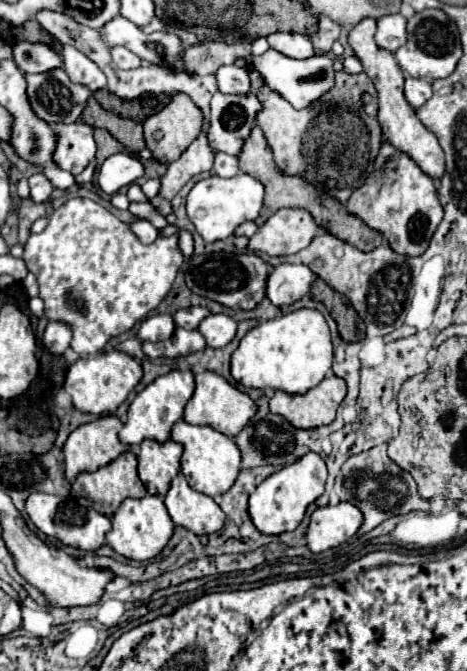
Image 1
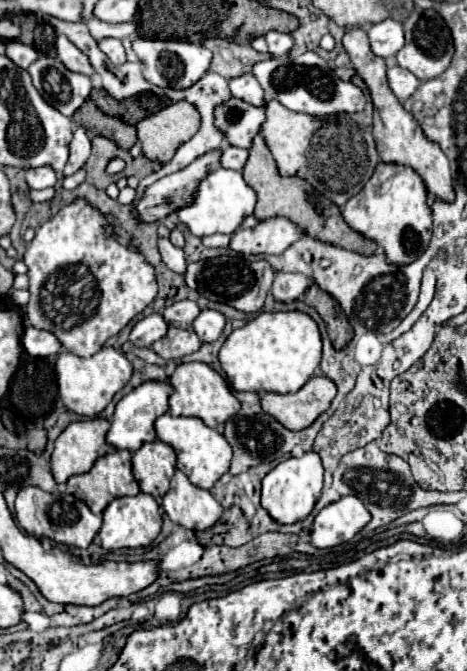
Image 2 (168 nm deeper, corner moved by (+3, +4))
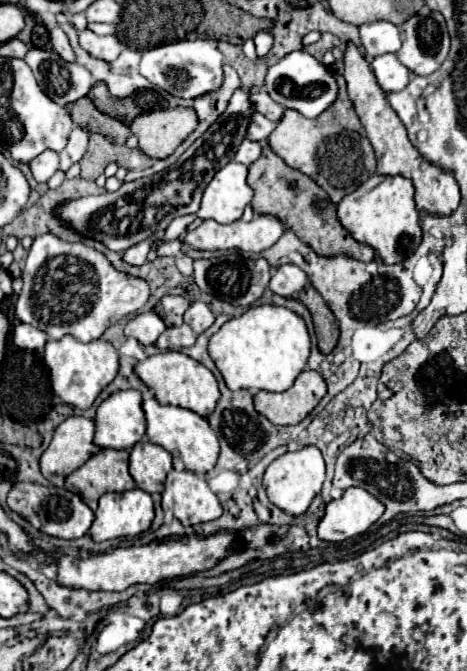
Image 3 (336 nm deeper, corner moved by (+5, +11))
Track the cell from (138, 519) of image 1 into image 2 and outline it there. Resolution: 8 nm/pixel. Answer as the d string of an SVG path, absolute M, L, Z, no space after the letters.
M138 493L134 497L118 497L104 509L104 523L98 531L100 545L104 549L122 549L122 547L146 547L150 545L162 527L162 517L158 513L158 503L152 495Z

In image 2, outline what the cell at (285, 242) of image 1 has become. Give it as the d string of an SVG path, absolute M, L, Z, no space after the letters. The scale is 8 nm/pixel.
M272 217L260 221L252 229L236 229L228 249L244 255L280 255L294 241L302 237L302 229L286 217Z

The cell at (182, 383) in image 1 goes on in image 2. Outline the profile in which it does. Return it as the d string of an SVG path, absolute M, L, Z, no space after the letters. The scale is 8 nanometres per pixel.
M148 381L130 391L126 397L122 397L116 403L114 415L110 419L110 429L106 433L106 443L112 445L114 449L128 449L130 453L138 451L144 443L156 441L156 431L154 431L154 419L158 415L168 413L168 397L172 393L172 387L168 383L158 383L158 381Z

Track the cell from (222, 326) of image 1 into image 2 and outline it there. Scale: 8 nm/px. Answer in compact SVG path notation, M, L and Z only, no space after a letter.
M204 309L204 311L200 311L200 315L196 317L196 335L200 337L200 341L210 343L210 341L218 339L218 335L222 333L224 323L226 323L226 317L224 317L222 313Z

